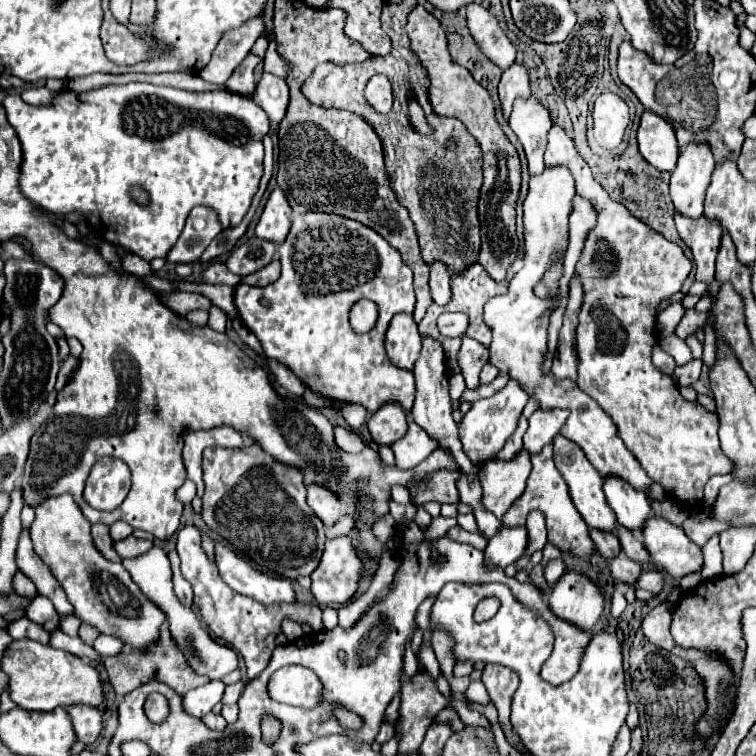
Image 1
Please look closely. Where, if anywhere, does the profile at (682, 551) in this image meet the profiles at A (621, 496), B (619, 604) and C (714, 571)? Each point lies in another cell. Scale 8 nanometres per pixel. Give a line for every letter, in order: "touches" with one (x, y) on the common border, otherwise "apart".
A: touches (646, 523)
B: apart
C: touches (703, 560)

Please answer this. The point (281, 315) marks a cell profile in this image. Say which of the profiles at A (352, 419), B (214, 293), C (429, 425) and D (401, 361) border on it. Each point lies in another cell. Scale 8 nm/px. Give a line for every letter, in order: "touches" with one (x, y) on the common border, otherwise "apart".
A: touches (359, 404)
B: touches (235, 303)
C: touches (415, 390)
D: touches (384, 343)

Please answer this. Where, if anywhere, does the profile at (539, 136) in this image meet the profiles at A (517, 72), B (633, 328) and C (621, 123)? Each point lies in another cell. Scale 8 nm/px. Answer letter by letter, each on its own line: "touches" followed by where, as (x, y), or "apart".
A: touches (512, 103)
B: touches (546, 145)
C: apart

